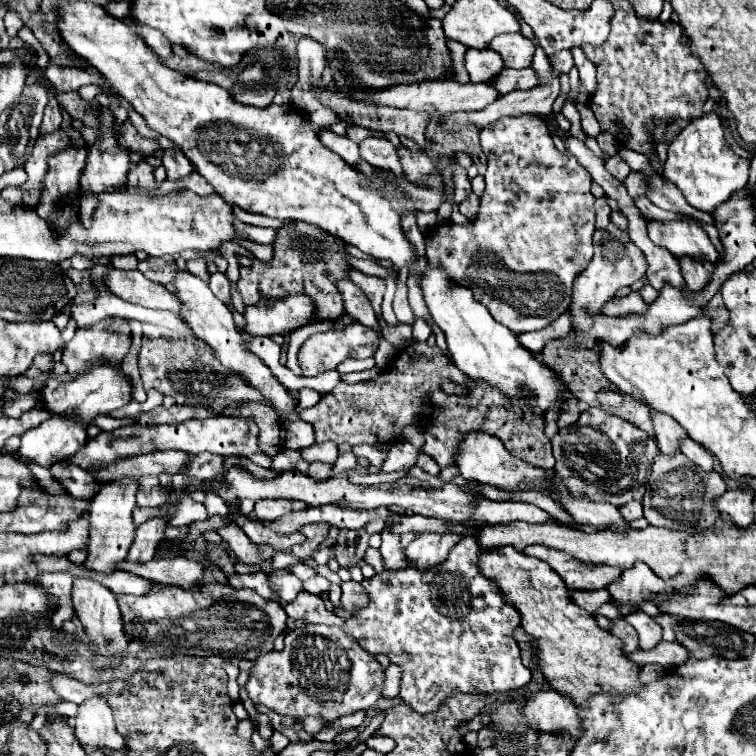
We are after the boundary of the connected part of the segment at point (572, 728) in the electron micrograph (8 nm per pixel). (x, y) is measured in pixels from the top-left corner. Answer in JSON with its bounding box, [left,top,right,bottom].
[524,690,584,742]

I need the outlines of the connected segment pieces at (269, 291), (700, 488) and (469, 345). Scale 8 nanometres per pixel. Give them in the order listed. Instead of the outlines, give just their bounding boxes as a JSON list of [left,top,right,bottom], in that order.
[[236,220,352,318],[642,453,726,530],[420,266,566,412]]

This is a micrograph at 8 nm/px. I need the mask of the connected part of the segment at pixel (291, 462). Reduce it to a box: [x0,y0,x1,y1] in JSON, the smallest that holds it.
[272,448,302,472]

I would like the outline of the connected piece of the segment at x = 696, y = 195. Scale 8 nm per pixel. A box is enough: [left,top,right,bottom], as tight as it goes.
[662,112,750,212]

